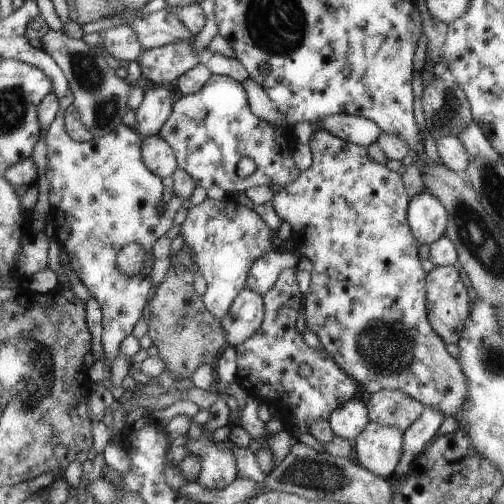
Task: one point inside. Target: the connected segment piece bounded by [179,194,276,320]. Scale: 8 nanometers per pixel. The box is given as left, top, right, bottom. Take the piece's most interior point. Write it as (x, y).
(226, 236)

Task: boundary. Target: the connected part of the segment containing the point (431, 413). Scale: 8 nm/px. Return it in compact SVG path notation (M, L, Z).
M426 407L423 413L403 432L403 451L391 478L404 476L414 459L426 450L437 436L437 430L445 416L434 407Z

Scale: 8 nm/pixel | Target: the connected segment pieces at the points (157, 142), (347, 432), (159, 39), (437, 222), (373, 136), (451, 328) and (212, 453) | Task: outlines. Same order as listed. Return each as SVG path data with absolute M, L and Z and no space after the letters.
M159 133L142 139L141 153L148 170L158 178L171 176L179 167L173 148Z
M352 397L335 408L328 421L336 436L354 442L355 438L370 422L369 410L362 400Z
M167 9L134 18L131 27L144 50L171 45L184 39L194 40L196 37Z
M424 190L409 200L407 219L419 244L431 245L447 231L448 213L433 194Z
M349 114L330 115L311 125L314 130L322 129L349 143L365 147L376 142L382 132L373 120Z
M438 265L427 272L426 310L434 332L446 343L457 344L471 308L468 290L454 265Z
M202 434L198 440L187 439L189 456L198 456L201 471L197 483L210 490L222 490L237 478L236 458L232 450L218 450L212 439Z

